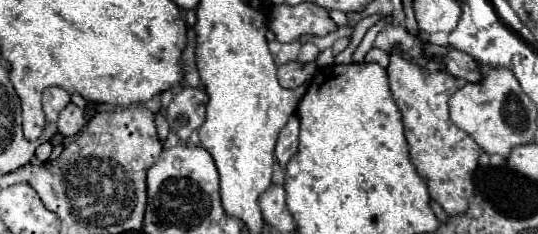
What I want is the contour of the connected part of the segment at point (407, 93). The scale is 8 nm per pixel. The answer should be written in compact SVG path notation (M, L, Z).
M401 52L391 54L389 62L389 86L395 104L403 114L405 138L409 144L409 156L419 172L427 180L429 194L435 198L447 214L465 212L469 198L473 196L473 172L477 168L477 158L481 148L477 142L463 130L459 130L449 118L449 96L465 84L465 80L457 80L449 72L443 70L441 60L431 60L427 68L419 68L417 64L405 60Z

